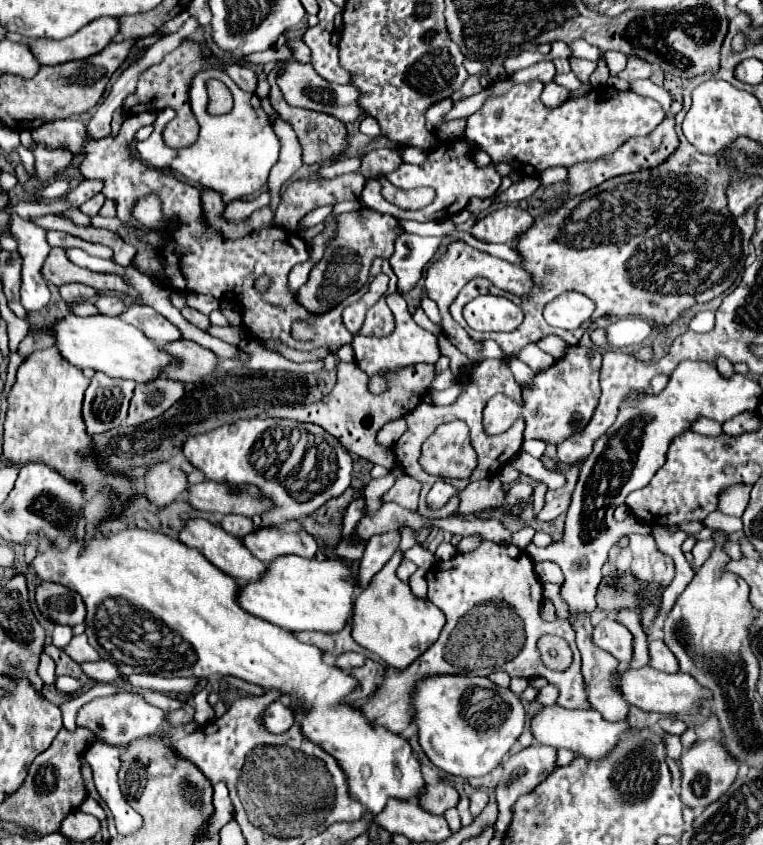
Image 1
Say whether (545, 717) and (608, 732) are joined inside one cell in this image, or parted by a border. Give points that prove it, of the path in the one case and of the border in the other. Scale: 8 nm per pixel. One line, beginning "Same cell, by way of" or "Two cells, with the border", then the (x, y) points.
Same cell, by way of (555, 724), (586, 732)

